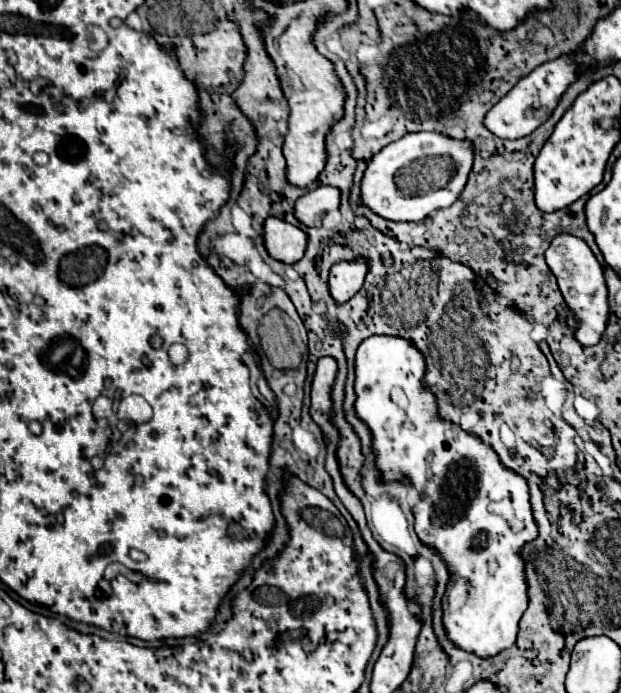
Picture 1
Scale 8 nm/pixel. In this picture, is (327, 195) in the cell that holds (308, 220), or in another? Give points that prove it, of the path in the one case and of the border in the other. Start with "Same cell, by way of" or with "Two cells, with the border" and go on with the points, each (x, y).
Same cell, by way of (315, 206)

